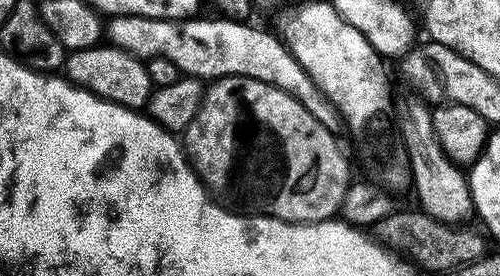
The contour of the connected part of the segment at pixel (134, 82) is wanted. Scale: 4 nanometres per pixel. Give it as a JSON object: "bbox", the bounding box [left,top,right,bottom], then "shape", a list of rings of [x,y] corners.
{"bbox":[63,45,155,108],"shape":[[[98,45],[68,52],[63,75],[75,86],[89,91],[92,95],[98,95],[101,99],[118,103],[120,107],[148,108],[149,99],[155,90],[145,63],[131,52],[112,45]]]}

